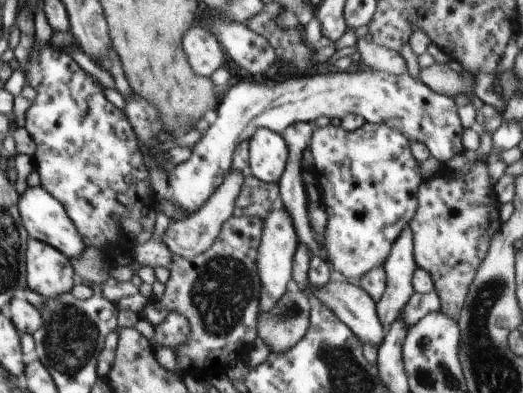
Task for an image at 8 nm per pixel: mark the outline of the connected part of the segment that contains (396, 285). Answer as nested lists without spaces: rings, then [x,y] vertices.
[[[407,225],[398,239],[392,244],[390,254],[384,262],[386,289],[382,298],[376,302],[377,316],[387,332],[398,318],[402,306],[415,294],[412,278],[417,270],[413,258],[412,230]]]

